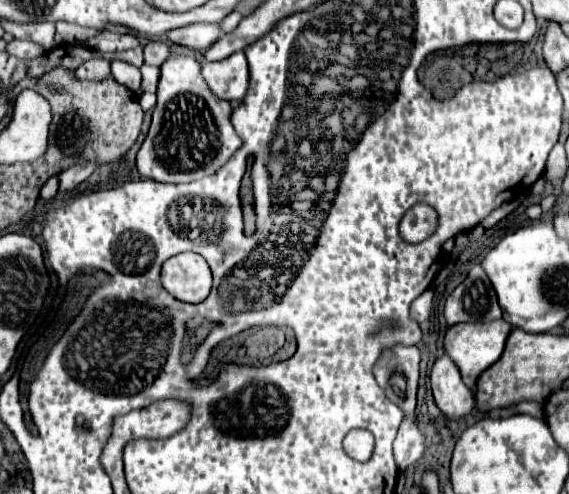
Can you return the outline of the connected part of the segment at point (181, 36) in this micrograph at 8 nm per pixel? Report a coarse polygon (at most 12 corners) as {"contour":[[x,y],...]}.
{"contour":[[195,23],[167,33],[175,45],[205,51],[221,35],[219,25]]}

